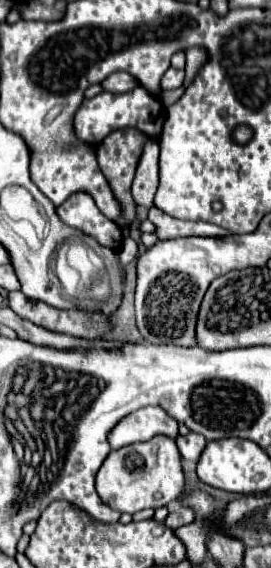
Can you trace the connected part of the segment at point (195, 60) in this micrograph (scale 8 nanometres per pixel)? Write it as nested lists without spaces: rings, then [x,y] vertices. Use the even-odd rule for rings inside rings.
[[[196,46],[196,48],[188,48],[184,54],[186,54],[186,68],[184,68],[186,82],[184,82],[184,88],[188,88],[190,80],[196,78],[198,70],[206,64],[206,50],[200,48],[200,46]]]

